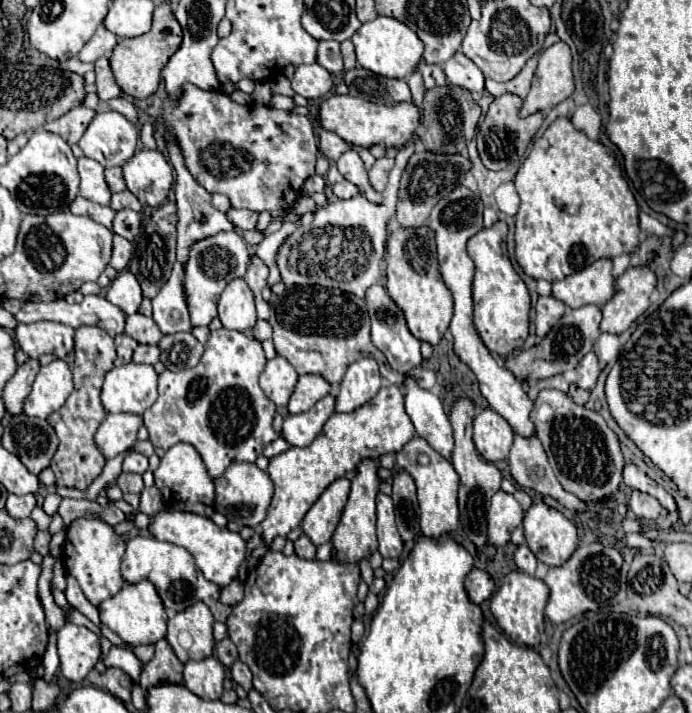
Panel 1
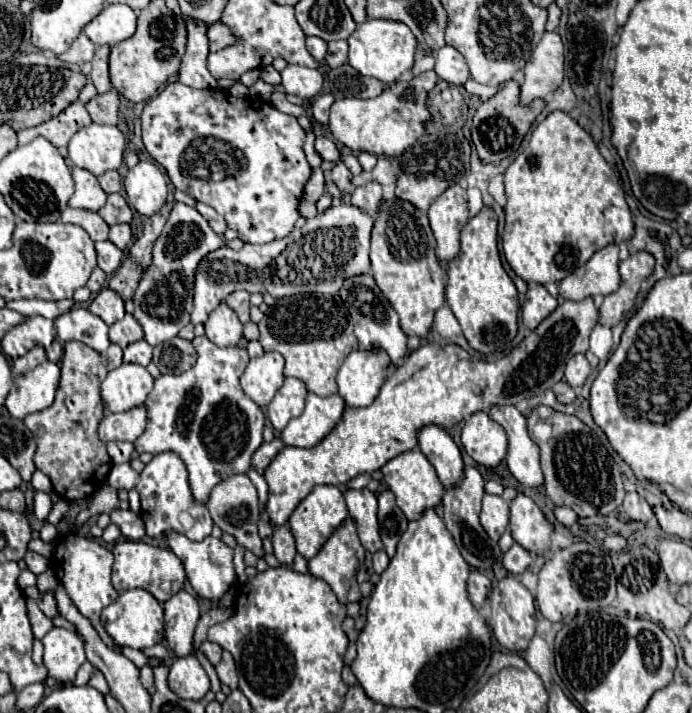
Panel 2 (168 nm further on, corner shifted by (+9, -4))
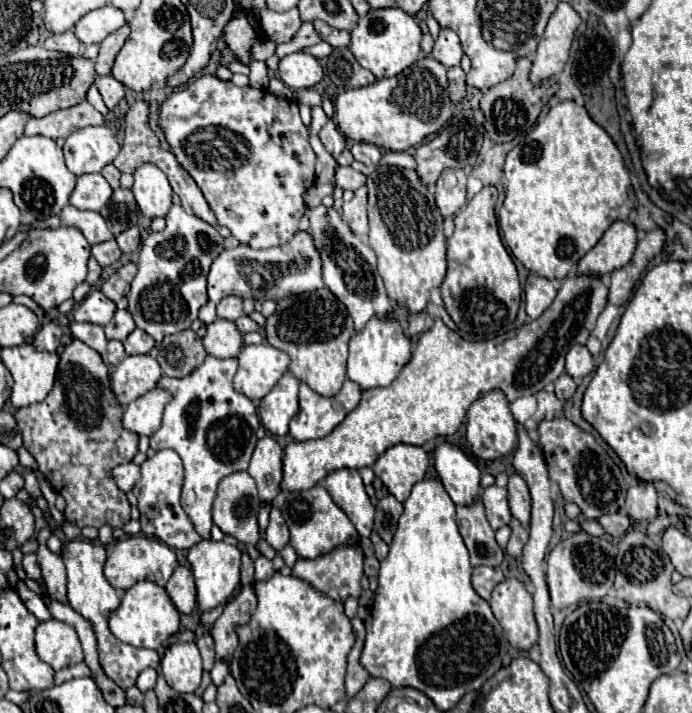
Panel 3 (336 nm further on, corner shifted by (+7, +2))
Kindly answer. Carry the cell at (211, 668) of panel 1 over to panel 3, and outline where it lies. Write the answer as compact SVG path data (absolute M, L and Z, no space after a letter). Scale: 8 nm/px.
M194 642L170 644L162 658L162 674L176 692L194 692L202 678L202 658Z

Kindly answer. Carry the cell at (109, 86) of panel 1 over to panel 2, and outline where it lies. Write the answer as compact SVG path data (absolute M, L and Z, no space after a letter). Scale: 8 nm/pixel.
M100 46L92 58L92 82L98 90L98 94L104 94L112 88L110 84L110 78L108 78L108 54L110 54L110 48L108 46Z

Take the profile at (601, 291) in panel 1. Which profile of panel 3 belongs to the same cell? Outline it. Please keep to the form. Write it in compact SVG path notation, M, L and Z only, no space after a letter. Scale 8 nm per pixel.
M616 220L600 238L600 242L580 260L578 274L606 276L630 262L636 248L636 226Z

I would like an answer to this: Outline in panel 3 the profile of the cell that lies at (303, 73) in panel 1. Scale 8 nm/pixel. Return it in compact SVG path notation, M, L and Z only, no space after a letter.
M306 52L288 54L280 58L278 64L278 76L280 80L290 86L292 90L298 88L312 88L322 80L322 66L318 60Z

